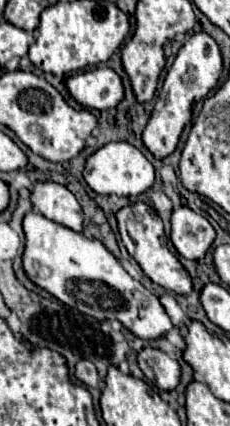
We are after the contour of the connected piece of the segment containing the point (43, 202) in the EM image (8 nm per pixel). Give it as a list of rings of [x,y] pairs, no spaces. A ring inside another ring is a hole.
[[[35,180],[31,186],[31,206],[45,218],[81,232],[83,212],[77,198],[61,184]]]

